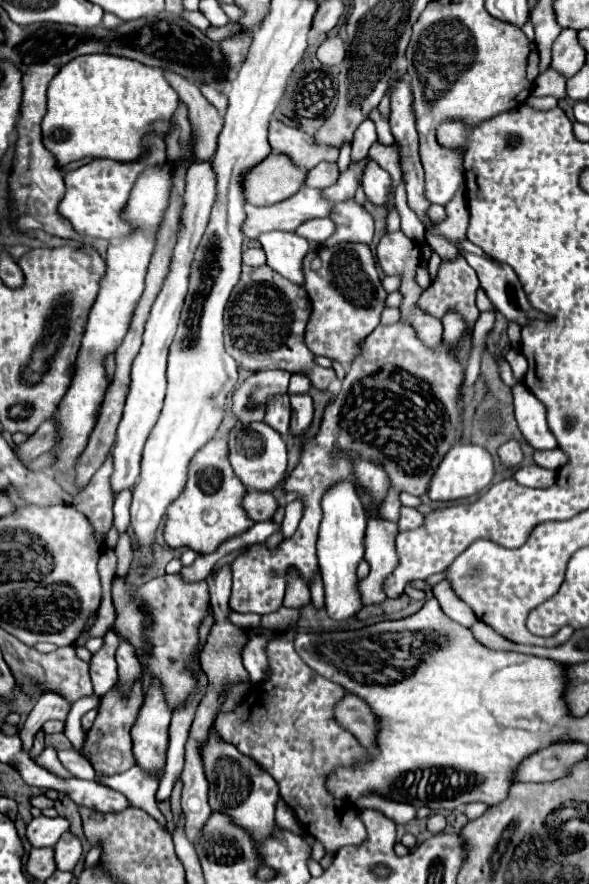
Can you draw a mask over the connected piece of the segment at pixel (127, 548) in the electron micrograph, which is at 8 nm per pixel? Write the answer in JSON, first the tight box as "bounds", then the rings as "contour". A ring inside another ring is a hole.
{"bounds":[116,533,134,577],"contour":[[[126,533],[120,535],[118,539],[118,545],[116,545],[116,557],[118,557],[118,569],[116,569],[116,577],[124,577],[128,575],[132,563],[134,563],[134,543],[132,543],[132,537]]]}

